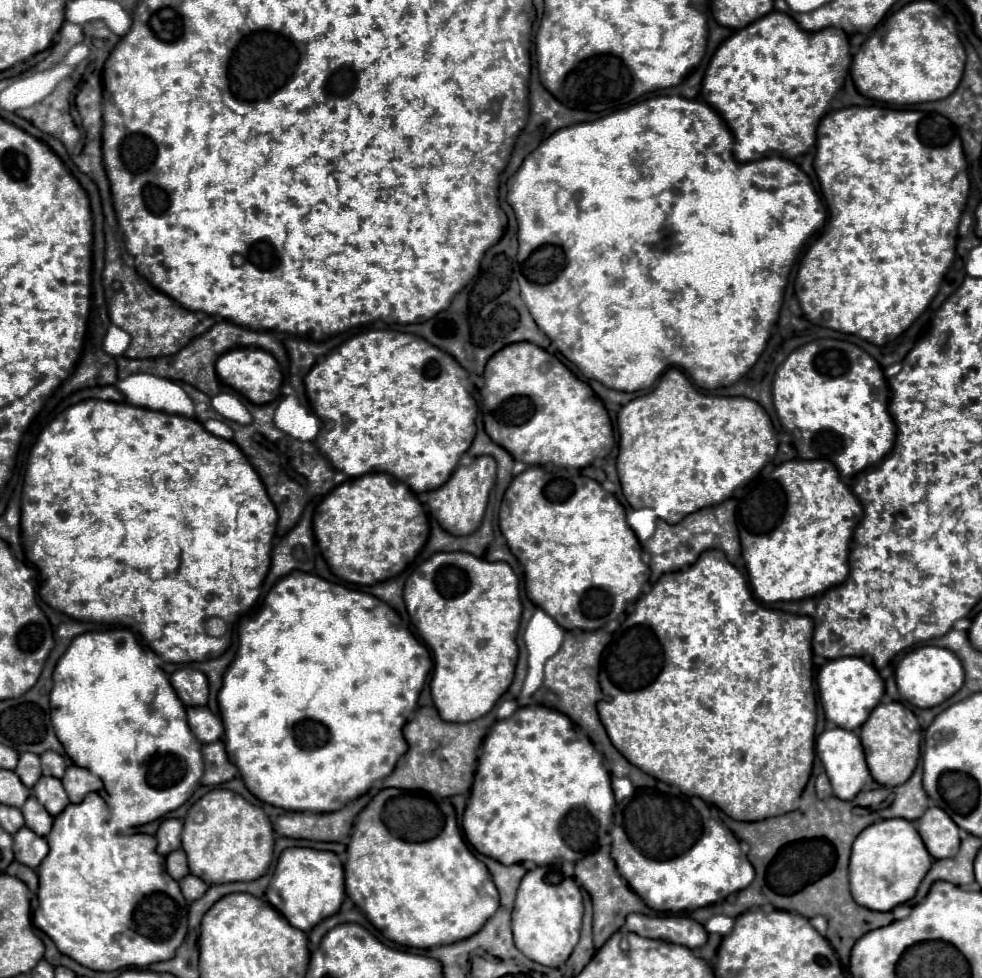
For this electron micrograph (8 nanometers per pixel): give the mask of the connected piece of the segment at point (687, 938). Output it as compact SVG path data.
M630 913L626 917L624 929L640 937L664 939L670 943L684 945L688 949L698 949L708 941L708 933L698 921L688 917L676 917L676 915L648 917L642 913Z

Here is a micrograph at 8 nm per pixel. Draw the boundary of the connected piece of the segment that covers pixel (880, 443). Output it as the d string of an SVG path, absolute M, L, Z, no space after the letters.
M816 339L798 347L778 367L772 395L778 419L782 427L796 437L802 459L826 459L836 465L840 475L856 475L882 461L882 457L894 447L896 425L888 413L888 381L878 361L854 343L842 339Z

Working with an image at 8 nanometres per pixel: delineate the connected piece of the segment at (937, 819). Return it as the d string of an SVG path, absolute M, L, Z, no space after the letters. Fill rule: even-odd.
M928 807L926 813L914 823L928 853L934 859L954 857L960 847L960 829L950 821L948 813L938 807Z

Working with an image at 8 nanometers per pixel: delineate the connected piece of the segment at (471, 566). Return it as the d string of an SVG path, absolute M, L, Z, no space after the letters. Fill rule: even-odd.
M434 553L418 565L404 585L404 601L408 615L434 655L434 673L430 681L434 705L444 721L468 723L486 715L496 701L508 691L514 679L518 659L516 631L520 625L522 603L518 593L518 577L508 563L490 563L470 553Z

